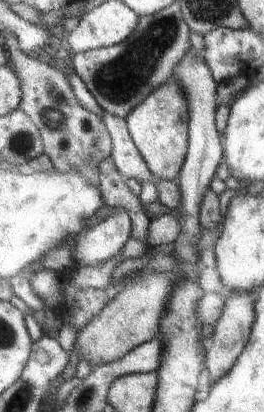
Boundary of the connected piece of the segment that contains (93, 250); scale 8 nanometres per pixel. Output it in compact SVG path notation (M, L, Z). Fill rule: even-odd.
M116 208L111 217L95 228L90 228L76 241L76 263L102 268L124 250L132 238L132 232L133 220L130 214L124 208Z

